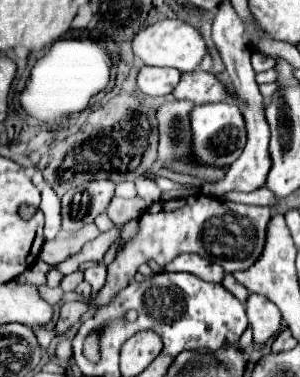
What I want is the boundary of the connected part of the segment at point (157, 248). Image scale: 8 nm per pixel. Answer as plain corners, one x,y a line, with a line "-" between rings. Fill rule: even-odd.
191,195
185,199
171,199
169,203
153,203
139,219
137,233
117,249
111,265
107,265
107,283
95,297
95,307
105,307
115,295
129,285
139,265
155,261
167,265
181,253
197,253
201,257
219,263
227,273
249,269
263,251
267,223
271,219
271,207
241,205
209,195

